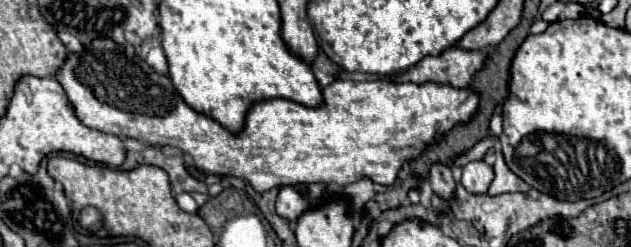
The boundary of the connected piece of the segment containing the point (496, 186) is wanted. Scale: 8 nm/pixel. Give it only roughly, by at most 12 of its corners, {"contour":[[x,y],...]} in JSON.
{"contour":[[500,150],[486,192],[528,192],[530,186],[506,166]]}

